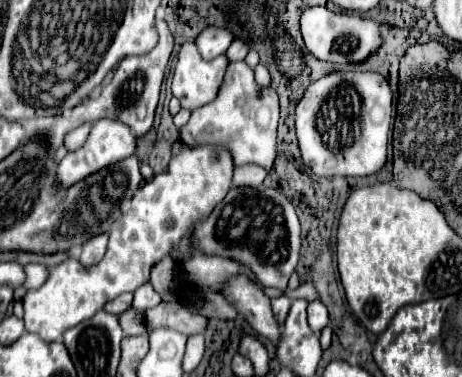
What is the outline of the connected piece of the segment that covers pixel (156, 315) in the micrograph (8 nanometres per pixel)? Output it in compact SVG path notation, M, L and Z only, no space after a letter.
M169 301L169 303L159 303L153 309L145 311L145 329L151 333L157 329L157 325L165 325L165 329L177 329L179 333L195 335L195 333L205 333L209 319L197 313L189 313L179 305L179 301Z

